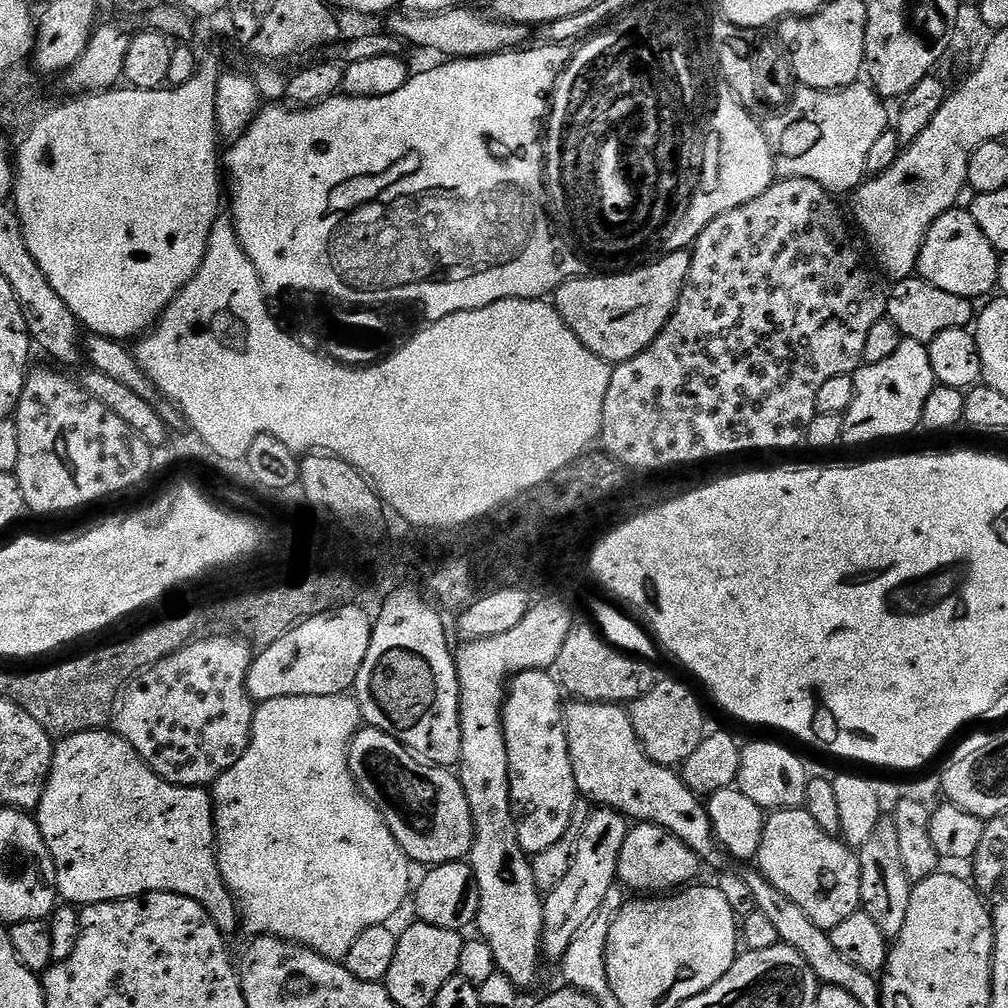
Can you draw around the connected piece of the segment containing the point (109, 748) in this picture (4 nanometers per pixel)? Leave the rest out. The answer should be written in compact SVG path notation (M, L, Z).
M112 730L79 732L73 736L65 736L55 745L52 754L52 769L46 782L46 790L42 794L42 802L34 809L36 825L40 827L42 838L50 850L50 858L56 867L56 891L61 901L73 906L97 904L98 902L114 902L135 896L145 896L151 892L169 892L182 894L194 902L198 902L212 915L221 932L231 934L242 924L240 909L236 907L236 899L220 873L216 857L216 812L212 809L212 793L207 787L184 788L180 784L166 782L132 747L116 735Z

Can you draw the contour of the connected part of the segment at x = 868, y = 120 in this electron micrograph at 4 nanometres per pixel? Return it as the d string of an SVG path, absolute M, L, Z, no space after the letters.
M857 82L833 92L801 87L787 101L783 110L769 115L768 121L765 119L762 124L766 138L772 147L772 154L776 158L777 173L784 178L813 180L821 184L824 191L833 194L855 193L866 179L868 172L866 158L870 155L870 149L874 147L877 138L882 138L882 134L889 131L890 112L888 116L887 107L889 108L889 105L868 82Z

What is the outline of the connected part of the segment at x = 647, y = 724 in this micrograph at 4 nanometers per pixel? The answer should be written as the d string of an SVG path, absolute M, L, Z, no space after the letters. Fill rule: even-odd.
M661 679L642 698L632 701L630 715L634 734L638 734L638 742L644 748L644 753L655 764L661 764L667 768L683 766L686 758L698 750L698 746L704 741L706 729L704 729L704 708L700 700L684 684L676 680Z

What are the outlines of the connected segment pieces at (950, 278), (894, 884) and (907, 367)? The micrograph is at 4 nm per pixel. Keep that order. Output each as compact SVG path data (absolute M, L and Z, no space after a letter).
M953 210L942 214L930 226L930 230L924 239L924 245L920 251L920 263L918 265L918 275L921 280L930 282L938 286L938 290L946 290L946 294L958 294L964 296L970 301L975 301L976 296L987 297L988 291L996 288L996 279L998 278L998 266L1000 265L1000 256L995 248L982 234L978 222L974 222L971 211Z
M890 818L881 819L878 830L858 849L860 857L860 903L862 911L874 918L882 934L894 938L902 934L906 910L910 910L910 894L914 884L902 866L902 853L898 843L898 830Z
M901 339L898 350L877 364L864 364L854 373L856 381L856 397L844 413L844 438L847 444L868 444L871 440L888 440L891 436L904 436L907 432L917 431L922 418L922 406L926 406L926 398L930 398L930 390L937 386L936 375L930 366L928 345L916 340Z

